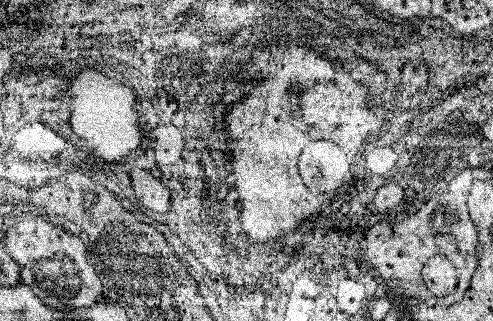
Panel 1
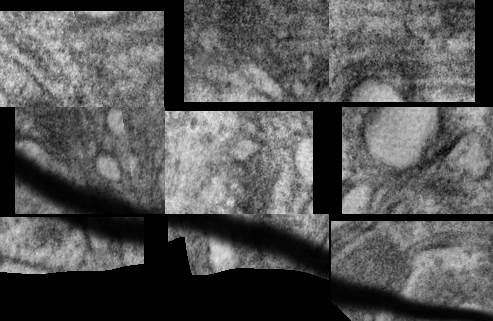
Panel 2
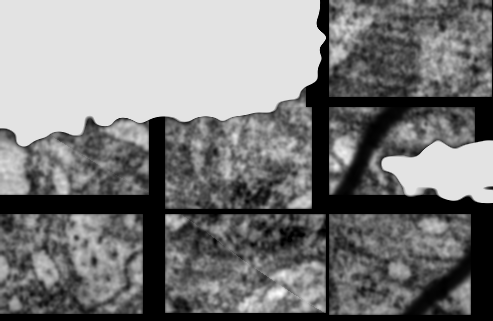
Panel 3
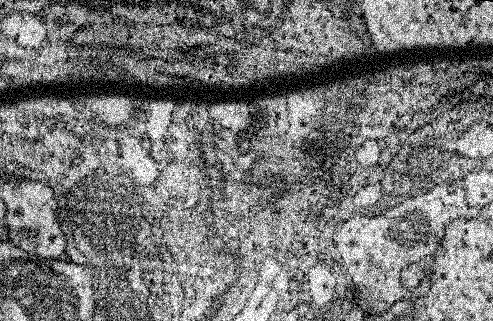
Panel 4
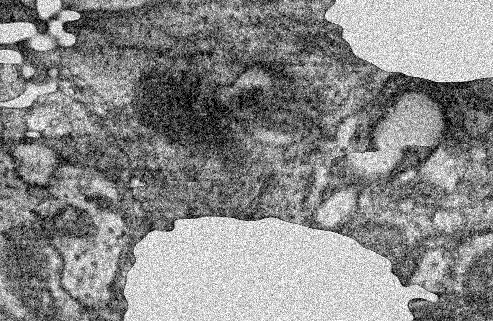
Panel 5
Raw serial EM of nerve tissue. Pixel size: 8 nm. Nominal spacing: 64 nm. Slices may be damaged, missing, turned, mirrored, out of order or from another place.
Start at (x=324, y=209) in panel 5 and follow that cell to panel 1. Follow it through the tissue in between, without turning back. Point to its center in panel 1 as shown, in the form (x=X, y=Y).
(x=150, y=191)

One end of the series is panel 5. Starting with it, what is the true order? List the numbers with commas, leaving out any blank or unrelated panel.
5, 3, 4, 2, 1

